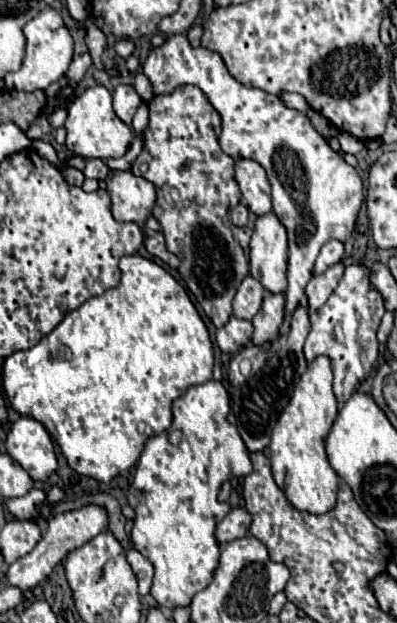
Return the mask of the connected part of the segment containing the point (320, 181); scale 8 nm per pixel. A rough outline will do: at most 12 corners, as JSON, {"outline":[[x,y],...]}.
{"outline":[[185,34],[153,48],[153,94],[197,86],[223,152],[255,160],[289,236],[287,316],[363,182],[305,112],[245,88]]}

